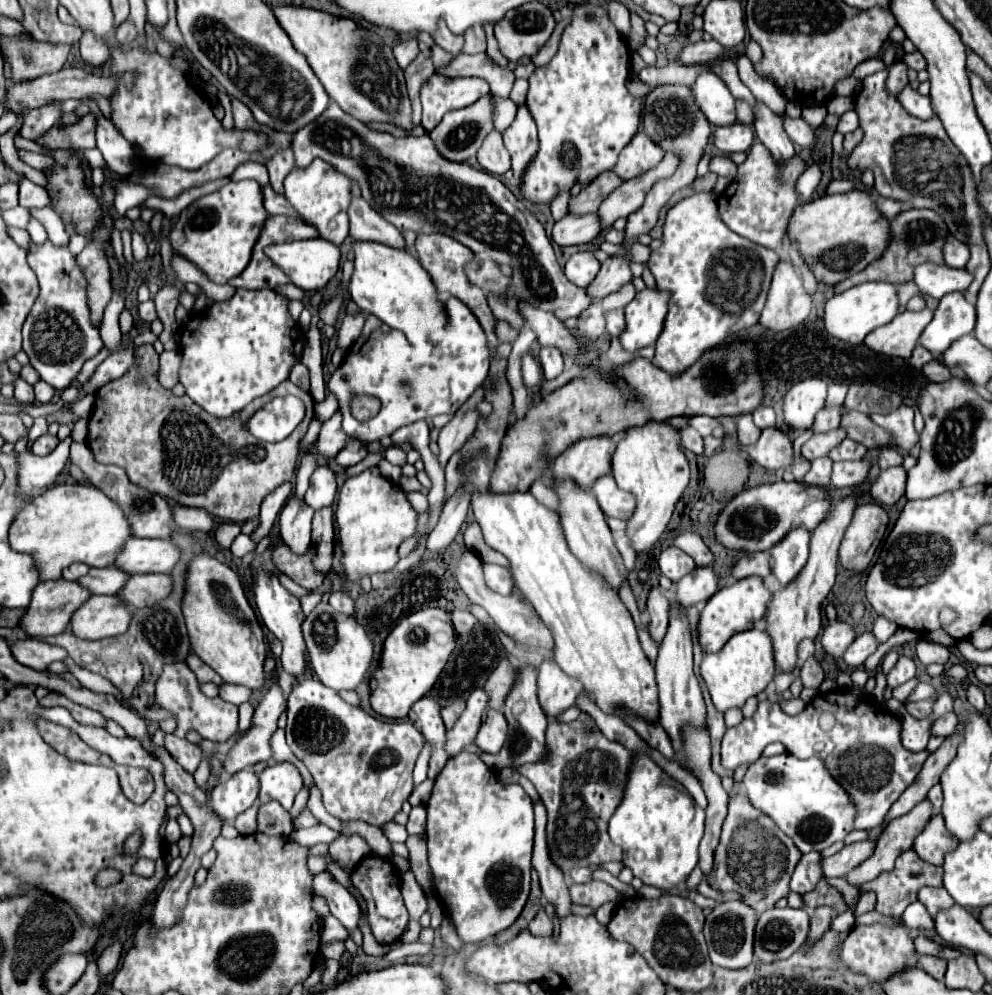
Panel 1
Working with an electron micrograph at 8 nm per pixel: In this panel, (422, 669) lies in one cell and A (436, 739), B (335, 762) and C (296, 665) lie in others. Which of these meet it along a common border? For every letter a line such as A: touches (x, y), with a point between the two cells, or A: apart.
A: touches (415, 701)
B: touches (386, 718)
C: apart

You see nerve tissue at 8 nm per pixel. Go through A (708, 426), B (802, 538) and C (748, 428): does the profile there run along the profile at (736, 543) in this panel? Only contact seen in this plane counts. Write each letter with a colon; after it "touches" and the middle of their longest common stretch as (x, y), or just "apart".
A: apart
B: touches (788, 532)
C: apart

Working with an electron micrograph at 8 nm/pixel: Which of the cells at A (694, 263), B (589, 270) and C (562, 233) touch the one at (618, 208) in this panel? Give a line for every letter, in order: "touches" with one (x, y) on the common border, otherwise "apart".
A: apart
B: apart
C: touches (599, 222)

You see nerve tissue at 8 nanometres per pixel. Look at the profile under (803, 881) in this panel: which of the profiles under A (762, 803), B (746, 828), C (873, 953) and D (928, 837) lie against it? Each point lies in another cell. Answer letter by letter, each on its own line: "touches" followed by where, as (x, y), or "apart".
A: touches (811, 851)
B: touches (792, 872)
C: apart
D: apart

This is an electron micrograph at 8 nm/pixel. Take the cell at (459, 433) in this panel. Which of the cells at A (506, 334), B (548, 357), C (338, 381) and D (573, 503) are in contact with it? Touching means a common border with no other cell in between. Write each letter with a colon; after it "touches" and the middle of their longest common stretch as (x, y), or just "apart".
A: apart
B: apart
C: touches (471, 394)
D: apart

